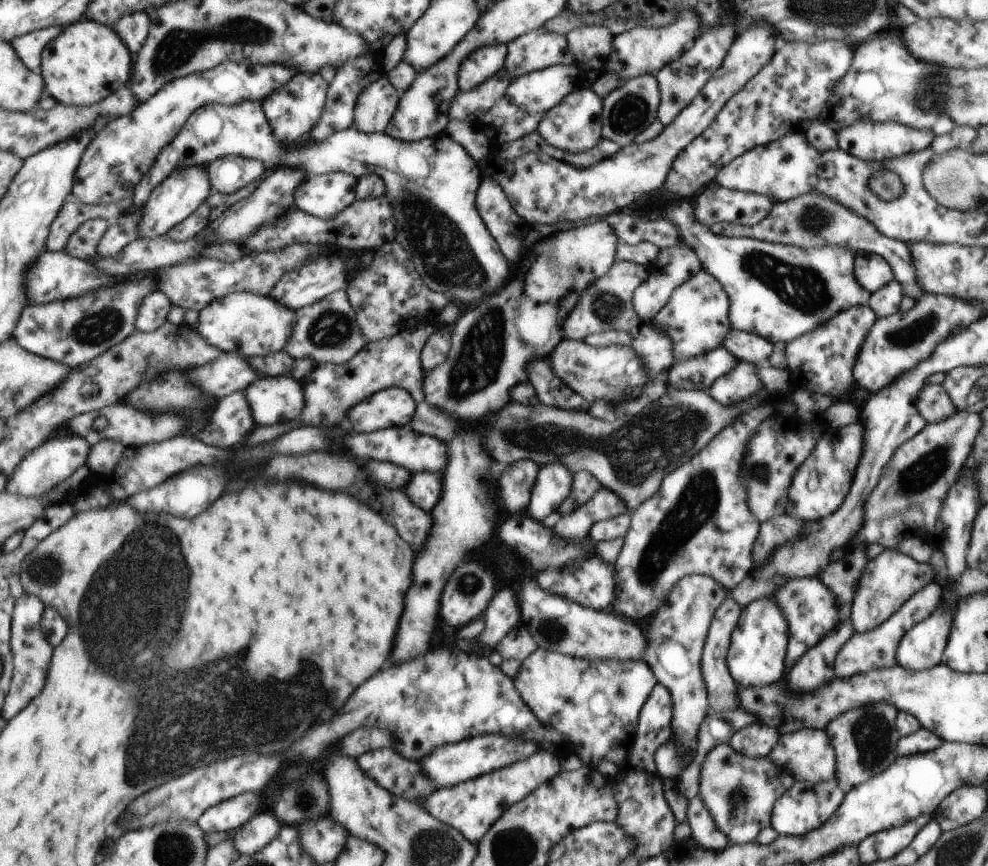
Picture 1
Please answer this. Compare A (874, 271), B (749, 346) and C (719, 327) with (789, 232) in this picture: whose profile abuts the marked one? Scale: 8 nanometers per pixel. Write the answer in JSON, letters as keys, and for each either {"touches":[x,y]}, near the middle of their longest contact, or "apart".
{"A":{"touches":[882,259]},"B":"apart","C":"apart"}

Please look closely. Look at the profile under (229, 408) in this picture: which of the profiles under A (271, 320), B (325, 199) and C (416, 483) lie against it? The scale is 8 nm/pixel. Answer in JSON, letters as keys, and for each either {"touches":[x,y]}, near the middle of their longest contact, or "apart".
{"A":"apart","B":"apart","C":"apart"}

